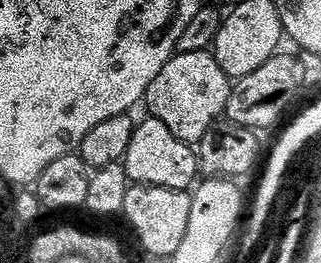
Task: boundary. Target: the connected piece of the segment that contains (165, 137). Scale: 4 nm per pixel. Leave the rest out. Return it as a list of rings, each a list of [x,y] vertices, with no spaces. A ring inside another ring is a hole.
[[[146,117],[143,123],[139,122],[135,126],[124,166],[131,184],[143,187],[190,191],[200,179],[197,150],[191,144],[180,141],[176,133],[172,133],[172,129],[164,125],[164,121],[153,117]]]

